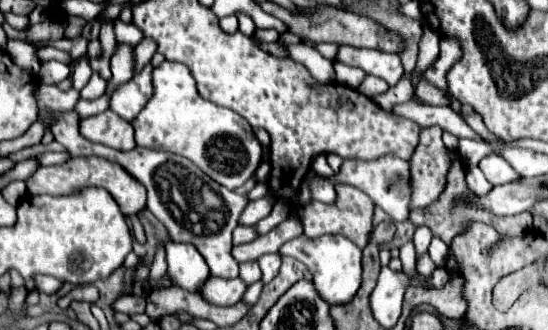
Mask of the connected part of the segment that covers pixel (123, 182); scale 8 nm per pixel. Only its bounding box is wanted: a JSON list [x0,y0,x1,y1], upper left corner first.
[26,157,146,215]

